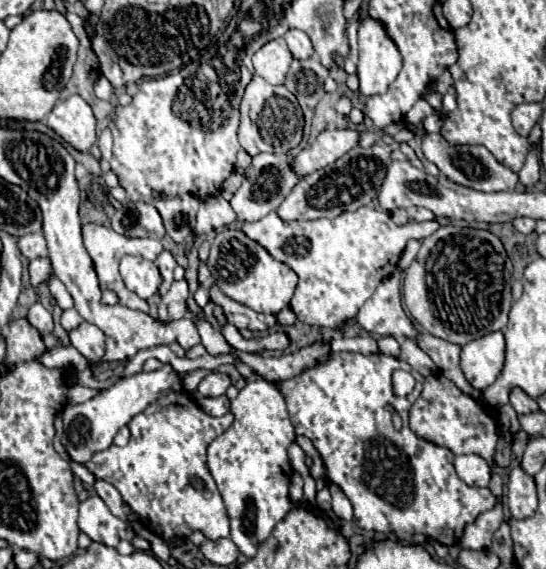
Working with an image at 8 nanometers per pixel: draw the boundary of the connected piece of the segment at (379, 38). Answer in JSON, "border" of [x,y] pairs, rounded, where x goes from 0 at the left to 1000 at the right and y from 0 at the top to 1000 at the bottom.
{"border":[[[672,30],[658,47],[658,163],[668,170],[698,167],[723,142],[734,121],[734,93],[705,62],[694,37]]]}

